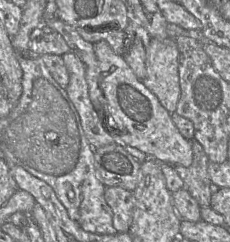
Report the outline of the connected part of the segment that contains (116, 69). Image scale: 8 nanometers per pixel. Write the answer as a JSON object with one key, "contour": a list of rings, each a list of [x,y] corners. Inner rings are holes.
{"contour":[[[104,40],[93,44],[97,64],[86,67],[89,97],[102,126],[117,144],[131,146],[160,163],[189,167],[193,161],[192,141],[182,136],[171,114],[158,98],[139,80],[125,62]]]}

